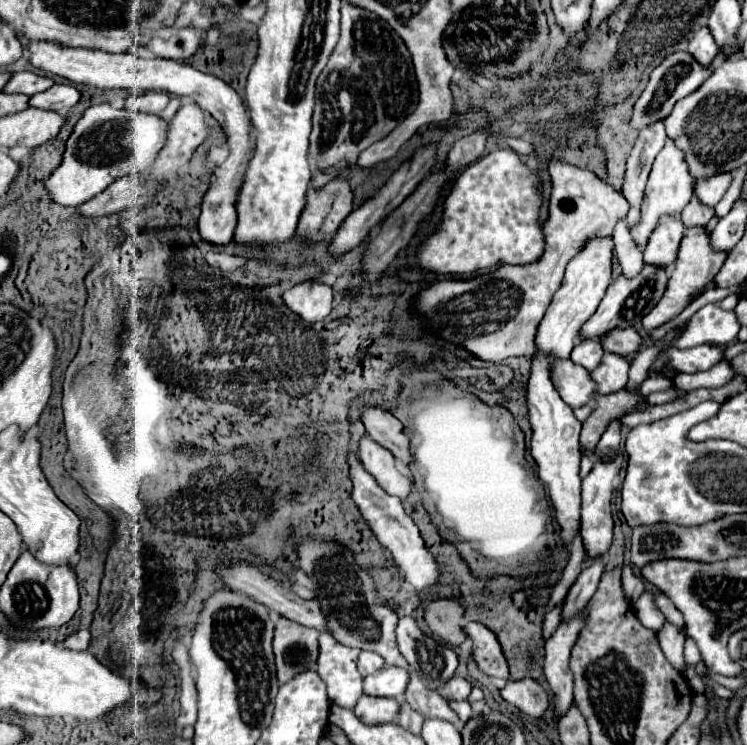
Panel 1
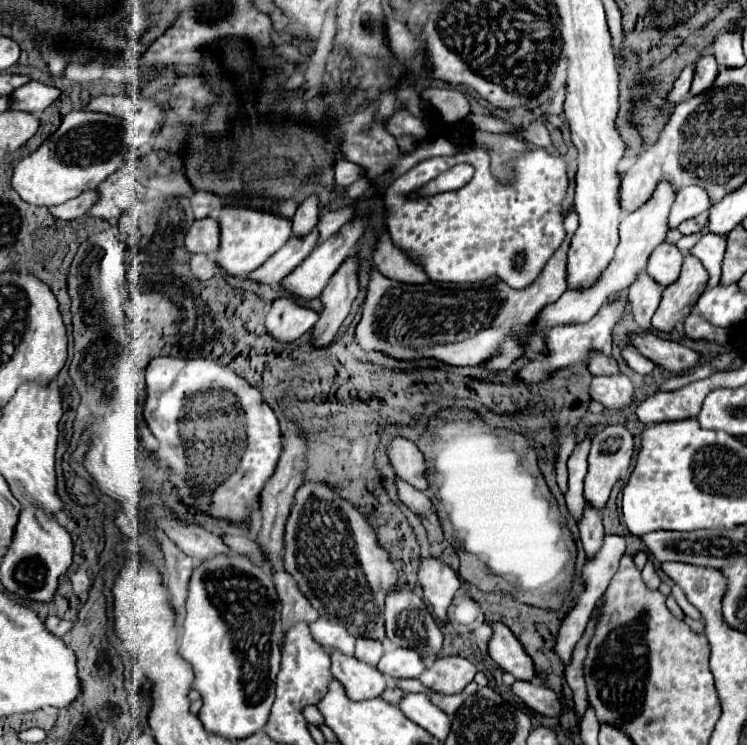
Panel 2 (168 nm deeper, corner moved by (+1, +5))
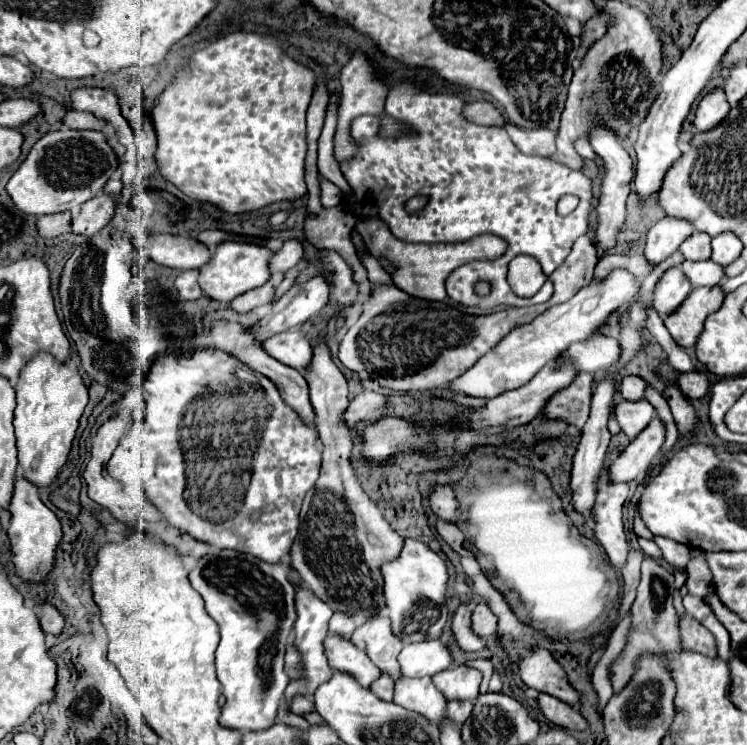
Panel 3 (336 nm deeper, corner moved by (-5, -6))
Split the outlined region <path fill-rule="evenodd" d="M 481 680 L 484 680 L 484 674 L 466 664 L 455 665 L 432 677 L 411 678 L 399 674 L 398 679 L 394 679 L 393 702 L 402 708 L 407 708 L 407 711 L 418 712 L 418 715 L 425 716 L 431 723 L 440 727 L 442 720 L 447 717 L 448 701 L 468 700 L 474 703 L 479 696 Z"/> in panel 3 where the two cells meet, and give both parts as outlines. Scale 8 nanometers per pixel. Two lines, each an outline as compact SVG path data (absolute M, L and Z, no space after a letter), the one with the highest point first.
M466 664L455 665L434 674L432 680L446 700L468 700L474 703L479 696L479 687L481 680L484 680L484 674Z
M399 674L394 679L393 702L407 711L418 712L437 727L447 717L448 700L436 689L432 677L411 678Z

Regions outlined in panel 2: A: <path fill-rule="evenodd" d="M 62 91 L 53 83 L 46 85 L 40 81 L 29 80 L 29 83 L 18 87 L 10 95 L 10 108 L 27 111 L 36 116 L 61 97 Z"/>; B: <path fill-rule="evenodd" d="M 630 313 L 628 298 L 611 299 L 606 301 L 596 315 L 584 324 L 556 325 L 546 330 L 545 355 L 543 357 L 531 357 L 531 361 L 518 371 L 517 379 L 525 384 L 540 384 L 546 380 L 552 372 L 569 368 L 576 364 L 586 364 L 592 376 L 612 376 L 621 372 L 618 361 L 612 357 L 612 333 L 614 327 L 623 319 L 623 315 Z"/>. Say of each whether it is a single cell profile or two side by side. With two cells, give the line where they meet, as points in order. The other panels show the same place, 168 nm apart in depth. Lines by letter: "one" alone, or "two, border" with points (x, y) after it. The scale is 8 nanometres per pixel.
A: one
B: two, border (611, 356), (591, 349), (585, 356), (585, 362)

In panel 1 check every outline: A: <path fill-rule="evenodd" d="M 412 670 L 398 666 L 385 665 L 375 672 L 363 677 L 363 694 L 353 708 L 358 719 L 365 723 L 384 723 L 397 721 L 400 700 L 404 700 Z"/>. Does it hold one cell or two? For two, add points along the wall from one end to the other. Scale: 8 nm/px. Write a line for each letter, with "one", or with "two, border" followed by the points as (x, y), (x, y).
A: two, border (363, 694), (398, 697), (400, 699)

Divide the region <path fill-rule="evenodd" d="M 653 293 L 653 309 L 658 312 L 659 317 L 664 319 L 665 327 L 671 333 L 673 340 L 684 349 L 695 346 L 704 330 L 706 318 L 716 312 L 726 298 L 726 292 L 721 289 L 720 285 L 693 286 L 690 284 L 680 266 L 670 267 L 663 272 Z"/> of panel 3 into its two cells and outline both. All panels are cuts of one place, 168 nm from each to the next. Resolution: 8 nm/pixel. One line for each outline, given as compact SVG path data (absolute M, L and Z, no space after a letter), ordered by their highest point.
M670 267L660 276L654 288L653 309L662 319L673 315L689 297L695 286L689 283L679 267Z
M720 285L695 286L681 307L664 318L673 340L684 349L694 347L704 330L706 318L722 306L725 298L726 292Z

